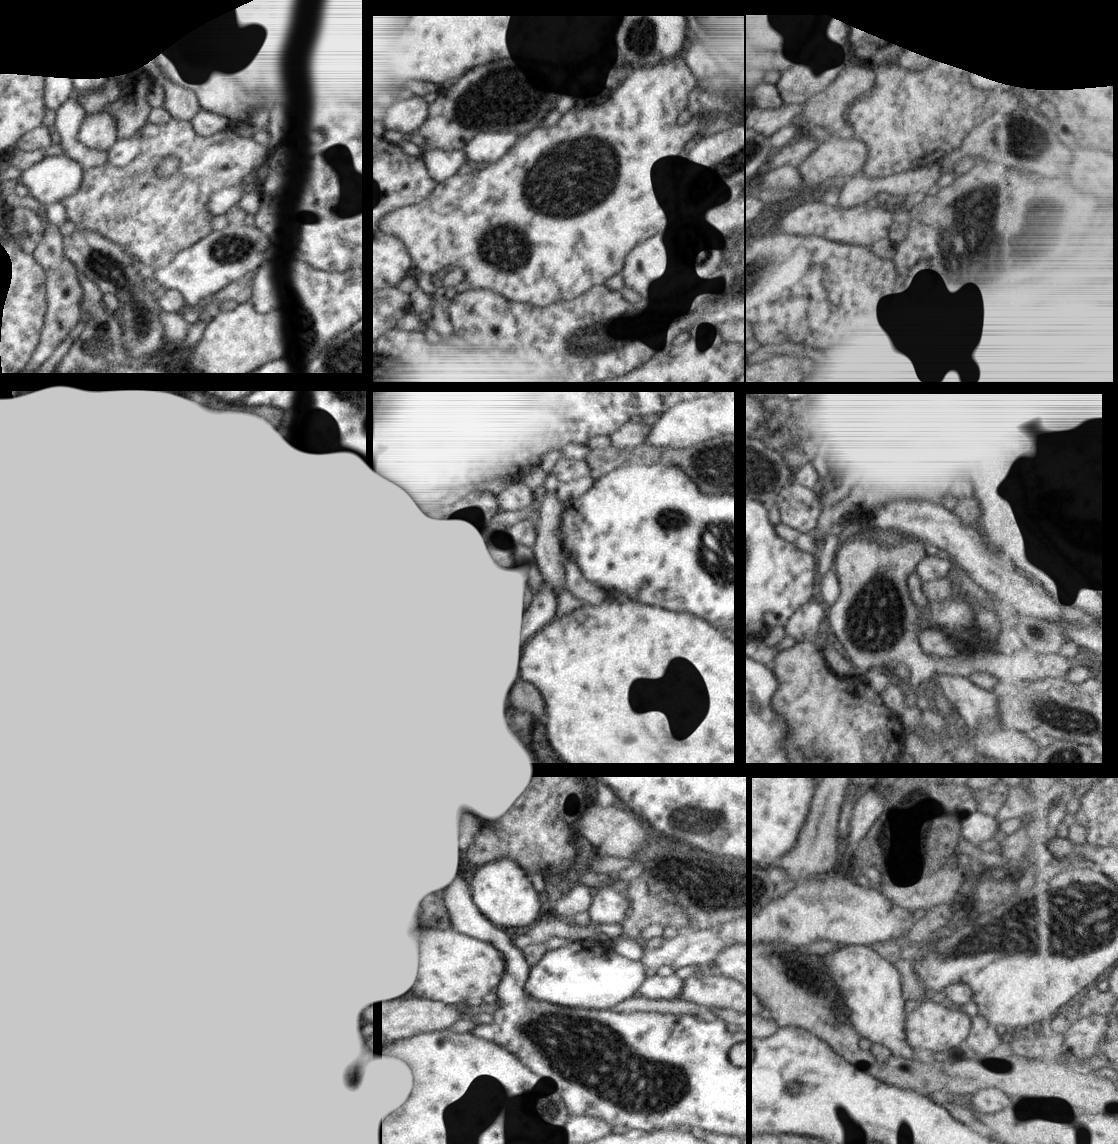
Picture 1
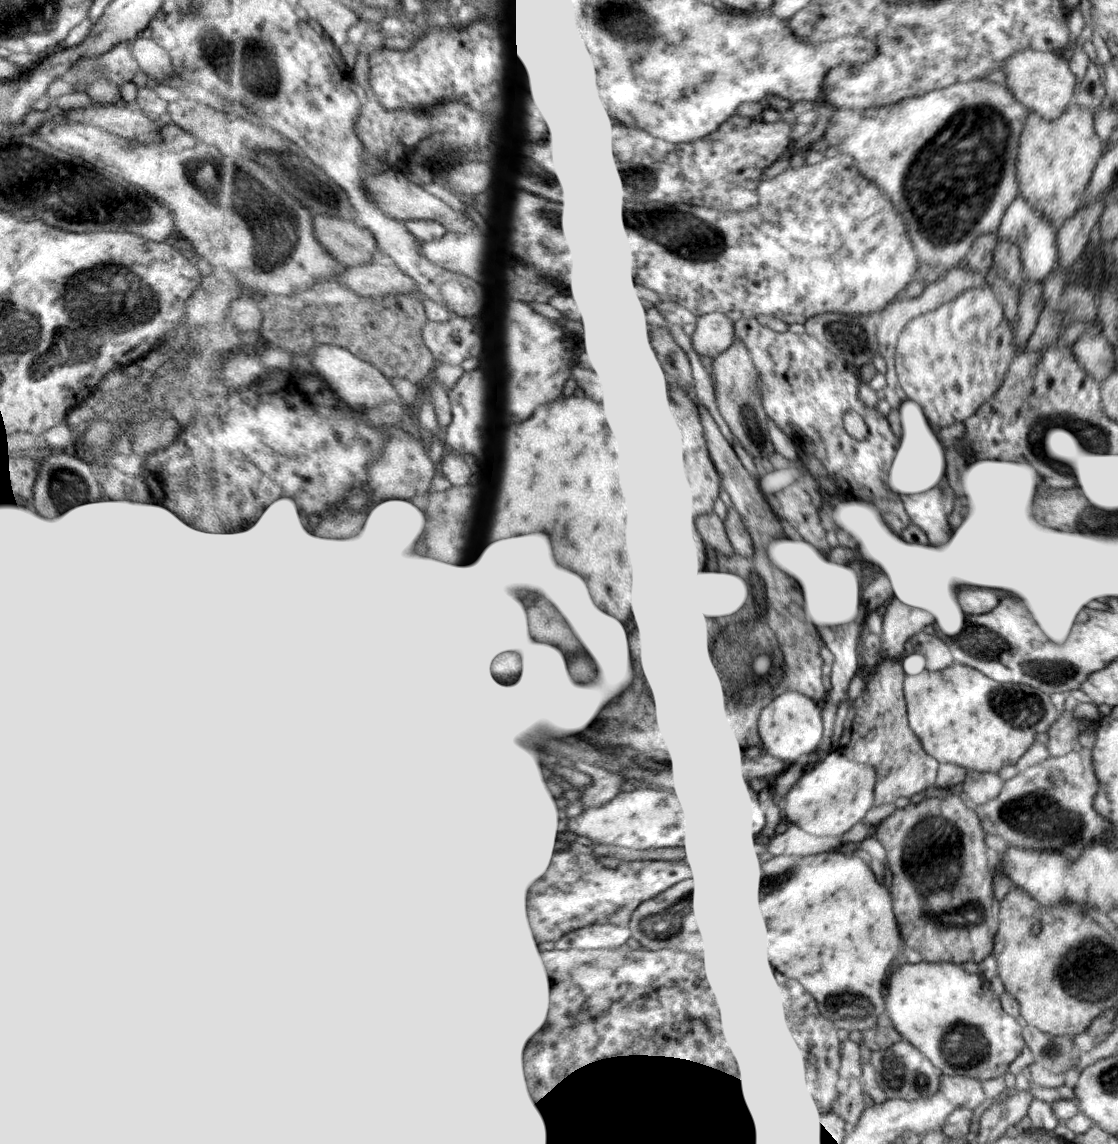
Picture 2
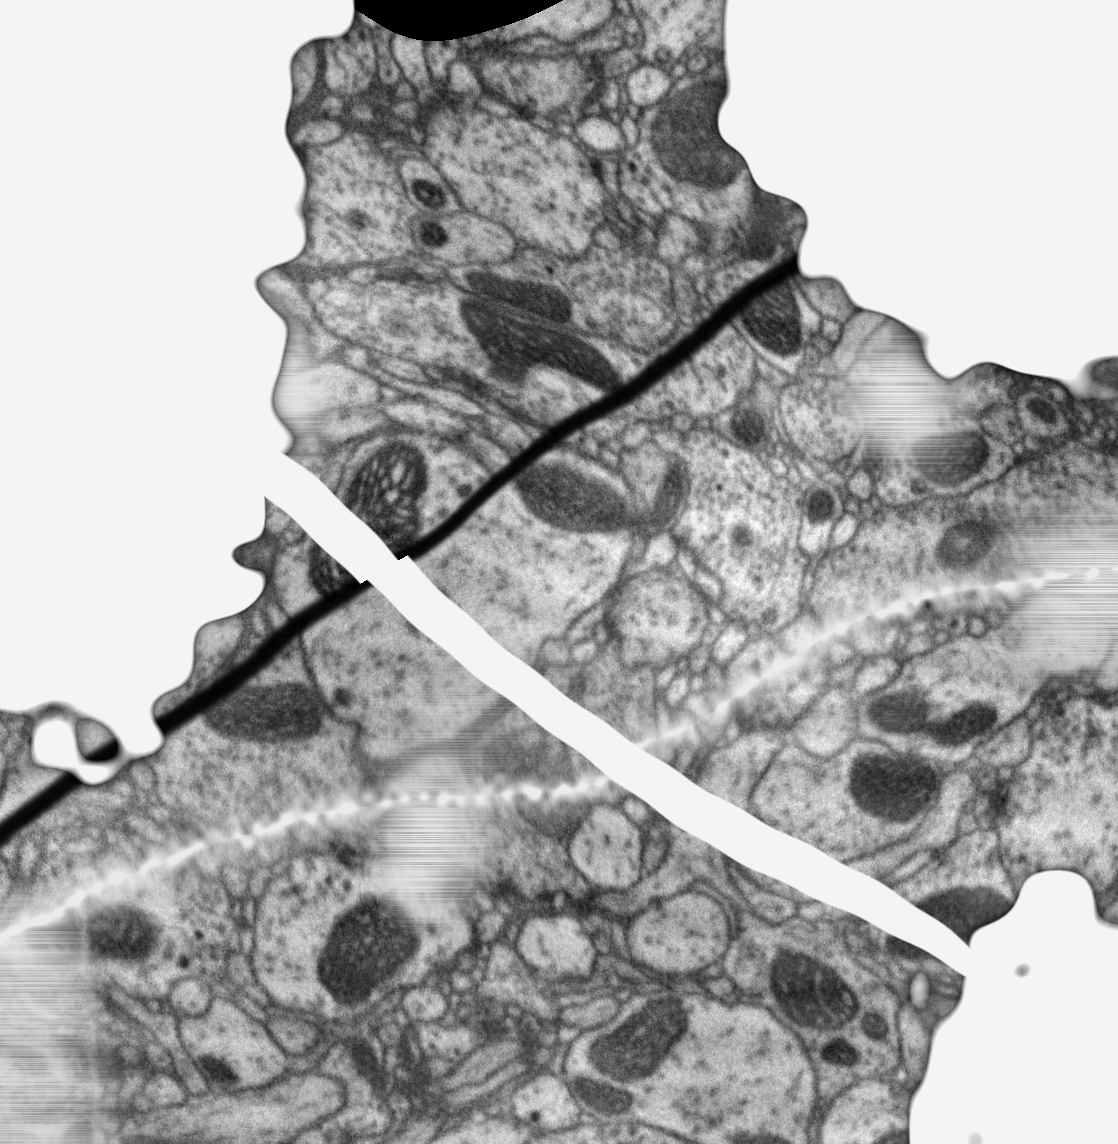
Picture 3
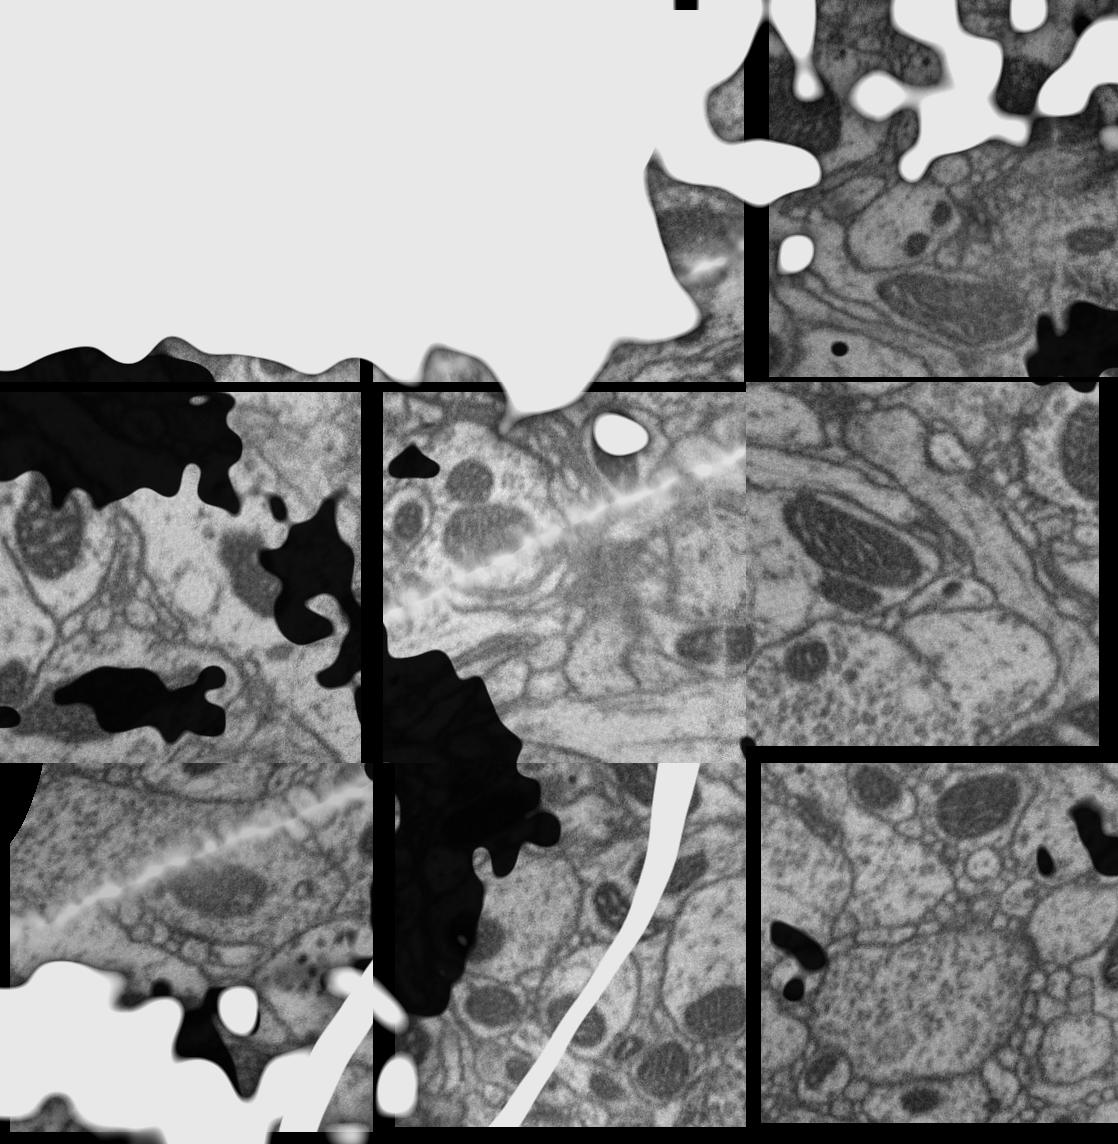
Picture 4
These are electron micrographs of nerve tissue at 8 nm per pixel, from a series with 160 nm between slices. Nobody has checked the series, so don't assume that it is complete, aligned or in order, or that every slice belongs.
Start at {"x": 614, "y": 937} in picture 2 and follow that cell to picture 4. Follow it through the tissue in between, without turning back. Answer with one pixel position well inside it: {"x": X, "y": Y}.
{"x": 948, "y": 591}

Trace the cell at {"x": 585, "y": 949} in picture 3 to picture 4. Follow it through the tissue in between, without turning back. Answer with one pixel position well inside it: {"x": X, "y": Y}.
{"x": 945, "y": 451}

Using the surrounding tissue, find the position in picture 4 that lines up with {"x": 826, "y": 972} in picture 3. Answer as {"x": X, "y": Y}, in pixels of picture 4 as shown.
{"x": 686, "y": 849}

